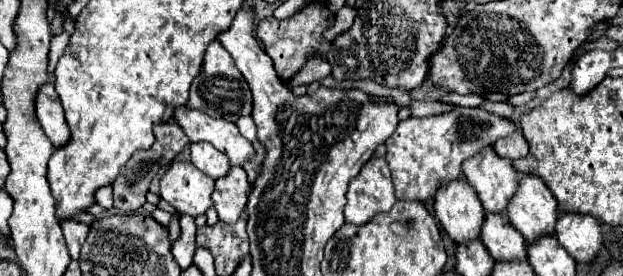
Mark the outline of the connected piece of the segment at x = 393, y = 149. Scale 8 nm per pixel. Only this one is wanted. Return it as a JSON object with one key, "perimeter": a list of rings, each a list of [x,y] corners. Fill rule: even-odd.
{"perimeter":[[[456,107],[444,115],[422,119],[410,117],[406,121],[400,121],[392,137],[386,141],[386,161],[392,171],[396,197],[414,201],[434,199],[434,193],[442,181],[462,177],[460,165],[464,159],[476,155],[482,147],[494,145],[496,139],[506,137],[512,131],[516,131],[516,123],[478,107]]]}

